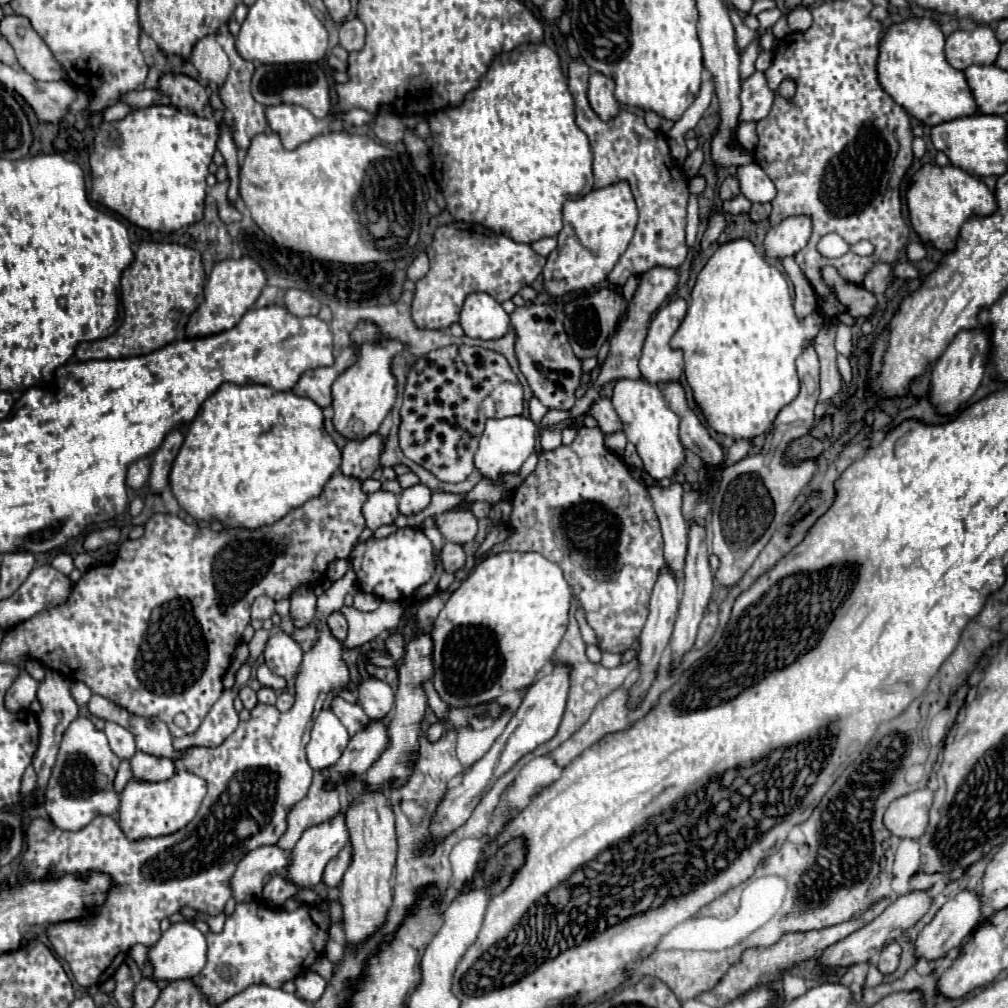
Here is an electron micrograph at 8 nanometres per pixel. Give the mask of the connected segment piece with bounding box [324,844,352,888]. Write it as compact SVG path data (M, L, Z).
M346 844L346 846L338 852L338 856L334 856L334 858L328 862L328 866L326 866L326 870L324 870L324 882L326 882L330 888L338 886L338 884L342 882L342 876L344 876L344 872L346 872L346 868L350 866L350 862L352 862L352 844Z

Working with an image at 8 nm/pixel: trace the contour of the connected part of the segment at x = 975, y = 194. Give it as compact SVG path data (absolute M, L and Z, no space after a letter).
M924 164L916 174L910 190L906 192L910 220L914 230L918 232L922 242L930 242L934 248L942 252L952 252L958 244L960 228L974 216L990 216L996 212L996 198L988 190L988 186L976 178L966 174L964 170L948 164L944 168Z

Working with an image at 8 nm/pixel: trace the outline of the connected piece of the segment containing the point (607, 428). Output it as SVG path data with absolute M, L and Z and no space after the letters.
M598 400L590 406L590 414L596 418L600 430L604 434L614 434L614 432L620 432L622 430L622 424L620 424L620 418L618 414L614 412L612 408L612 402L610 400Z

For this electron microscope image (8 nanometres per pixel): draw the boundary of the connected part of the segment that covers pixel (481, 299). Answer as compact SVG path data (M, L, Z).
M470 294L460 314L460 326L466 336L480 340L498 340L510 330L510 316L488 294Z

